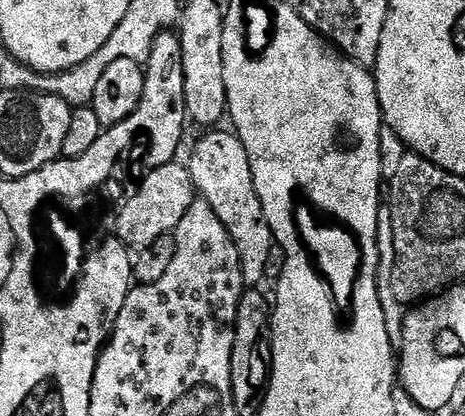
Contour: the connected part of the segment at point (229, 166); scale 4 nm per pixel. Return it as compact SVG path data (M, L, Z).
M209 130L202 135L205 137L194 146L187 167L200 199L206 200L211 210L219 214L219 222L227 226L227 234L231 234L231 242L239 250L246 285L257 286L275 253L273 231L263 214L259 194L255 194L255 178L251 178L251 162L243 142L232 131L221 131Z

